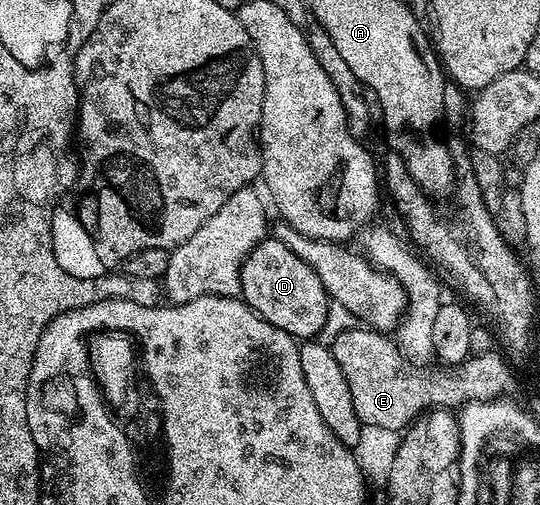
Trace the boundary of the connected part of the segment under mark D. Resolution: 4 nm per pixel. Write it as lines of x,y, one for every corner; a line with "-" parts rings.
265,238
248,254
242,264
242,293
241,299
245,300
260,318
272,322
289,336
306,342
317,337
318,331
324,326
331,306
330,295
324,290
324,282
284,242
273,238

